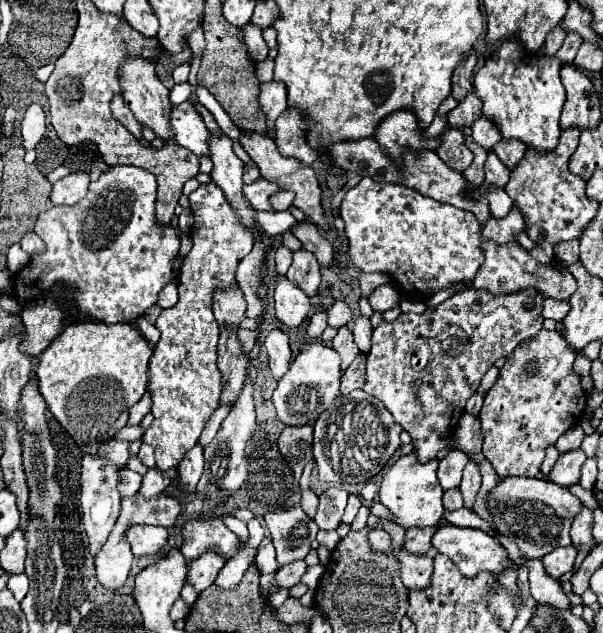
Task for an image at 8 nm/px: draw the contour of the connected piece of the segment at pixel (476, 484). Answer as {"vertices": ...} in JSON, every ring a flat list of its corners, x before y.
{"vertices":[[469,461,463,469,463,481,461,481,461,493,465,499,465,507,473,509,477,491,481,487,481,471,479,471,479,463,477,461]]}

